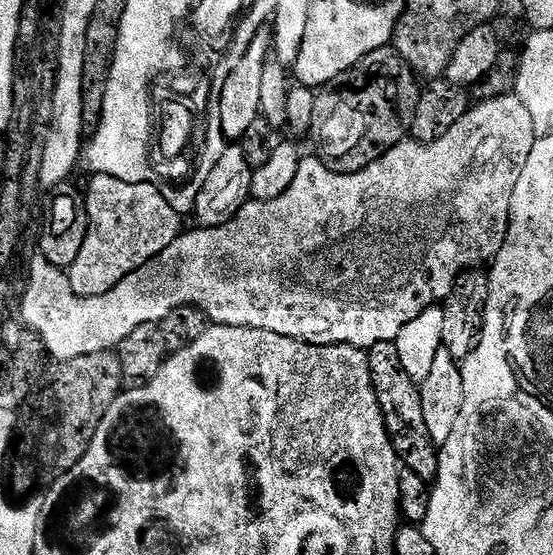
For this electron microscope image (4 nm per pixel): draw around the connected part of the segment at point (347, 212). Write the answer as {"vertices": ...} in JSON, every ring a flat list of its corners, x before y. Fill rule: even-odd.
{"vertices":[[515,93,496,95,485,103,473,106,465,115,453,125,444,135,433,143,417,143,405,141,390,149,378,161,374,161,366,169,349,175,339,175,331,171,318,158,301,158,298,173,294,173,294,182,290,189,282,193,282,197,274,197,274,201,261,203,249,201,226,225,217,227,197,226,196,231,185,230,162,253,158,253,146,265,130,273,114,289,94,297,76,295,70,285,65,268,50,265,46,257,39,253,33,254,32,268,28,271,28,288,24,291,24,300,20,303,20,315,29,327,29,332,44,343,44,350,62,362,68,363,71,359,84,359,87,355,100,355,103,351,119,348,120,342,138,325,159,323,179,307,199,307,213,324,222,327,249,327,250,329,266,329,270,333,282,333,282,337,294,337,304,343,313,343,319,347,341,343,367,349,379,343,395,341,398,333,414,317,418,317,427,307,443,304,448,294,454,289,458,277,469,268,476,269,496,258,508,236,508,222,510,221,510,201,514,193,514,185,518,185,518,177,522,177,522,169,526,169,526,161,530,157,530,149,534,149,534,121,530,117,530,109,522,105,522,101]]}

